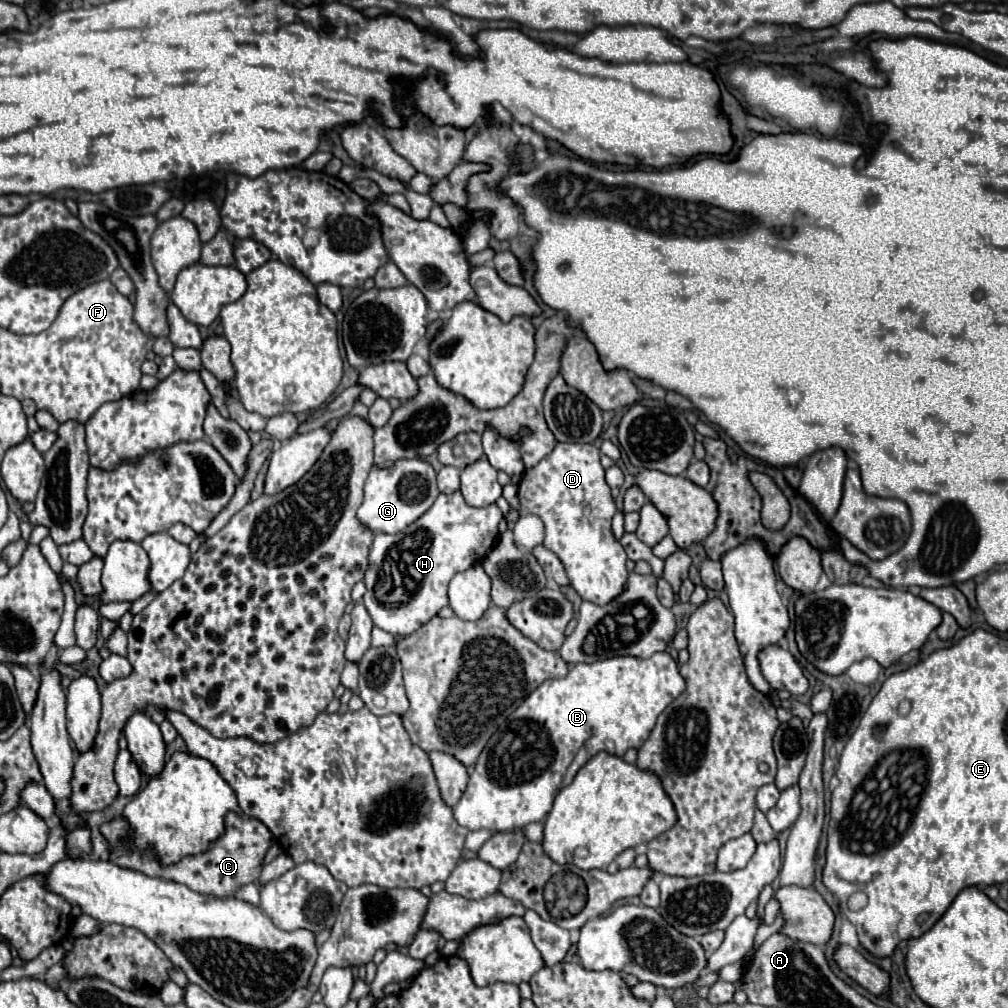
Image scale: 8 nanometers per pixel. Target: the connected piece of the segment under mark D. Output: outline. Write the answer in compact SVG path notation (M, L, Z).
M561 444L551 450L537 466L527 468L521 474L519 480L519 514L537 514L545 522L545 542L543 546L557 554L557 558L563 562L571 586L577 590L577 594L583 600L589 600L593 604L609 604L617 594L623 592L627 582L627 554L619 540L611 532L611 518L617 512L611 488L605 482L605 470L599 462L599 450L595 444Z

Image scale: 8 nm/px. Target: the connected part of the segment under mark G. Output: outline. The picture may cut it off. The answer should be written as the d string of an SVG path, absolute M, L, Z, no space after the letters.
M399 460L389 468L375 468L369 472L365 482L365 500L357 510L357 518L373 532L397 534L413 524L419 516L423 516L439 496L439 488L435 482L435 470L427 460Z

